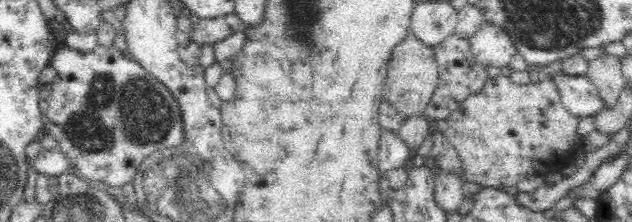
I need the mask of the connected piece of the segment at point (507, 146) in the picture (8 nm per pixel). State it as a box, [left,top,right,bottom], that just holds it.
[434,74,582,188]

